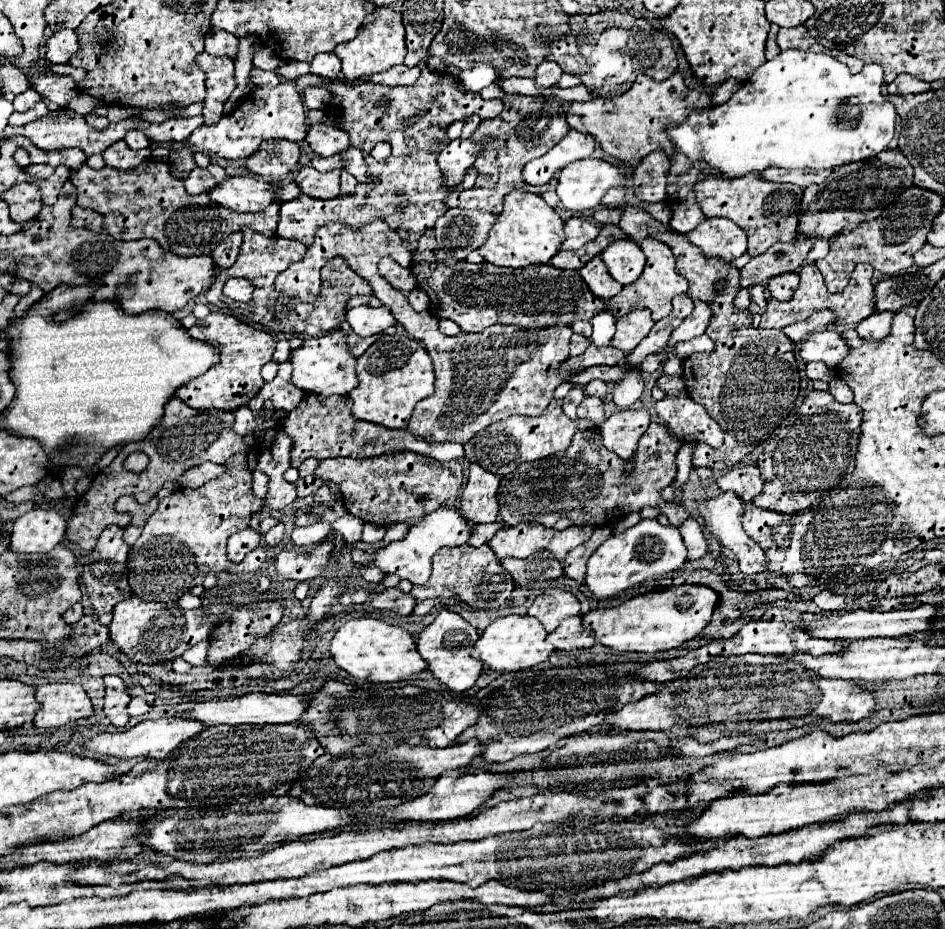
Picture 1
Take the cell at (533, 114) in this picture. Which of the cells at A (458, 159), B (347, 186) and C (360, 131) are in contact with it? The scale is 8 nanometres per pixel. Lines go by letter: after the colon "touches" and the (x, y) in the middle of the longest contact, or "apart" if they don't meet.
A: touches (480, 150)
B: apart
C: touches (465, 189)

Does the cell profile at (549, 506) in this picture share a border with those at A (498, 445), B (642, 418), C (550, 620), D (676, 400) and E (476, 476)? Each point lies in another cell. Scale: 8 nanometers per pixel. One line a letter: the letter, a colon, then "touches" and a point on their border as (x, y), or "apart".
A: touches (542, 457)
B: touches (605, 447)
C: apart
D: touches (672, 433)
E: touches (496, 496)

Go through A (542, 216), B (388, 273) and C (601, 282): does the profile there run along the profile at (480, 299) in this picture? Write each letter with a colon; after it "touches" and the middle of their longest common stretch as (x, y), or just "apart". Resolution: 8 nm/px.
A: touches (514, 267)
B: touches (415, 278)
C: touches (588, 287)

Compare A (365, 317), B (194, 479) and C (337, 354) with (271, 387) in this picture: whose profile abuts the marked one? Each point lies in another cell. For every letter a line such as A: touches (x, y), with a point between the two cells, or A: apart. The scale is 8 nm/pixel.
A: apart
B: apart
C: touches (292, 380)

